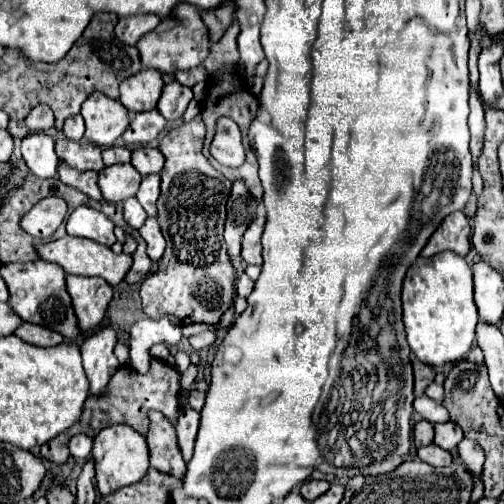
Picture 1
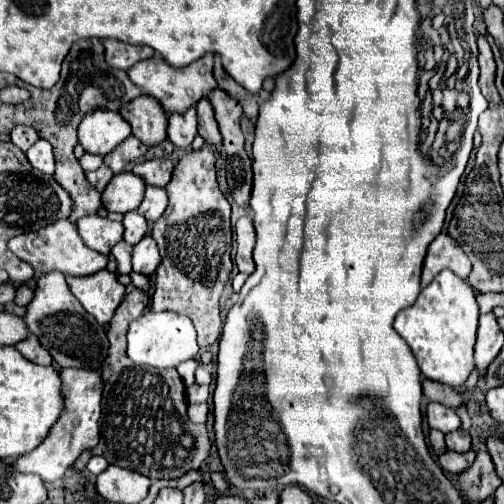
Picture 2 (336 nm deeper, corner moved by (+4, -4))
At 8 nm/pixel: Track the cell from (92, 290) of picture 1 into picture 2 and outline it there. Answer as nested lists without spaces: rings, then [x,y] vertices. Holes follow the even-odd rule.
[[[99,270],[89,276],[67,276],[67,284],[83,308],[95,316],[101,326],[107,326],[125,298],[127,288],[117,280],[117,274]]]

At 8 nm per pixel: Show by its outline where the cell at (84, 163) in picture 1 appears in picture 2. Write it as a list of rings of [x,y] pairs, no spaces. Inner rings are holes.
[[[85,154],[79,162],[81,162],[83,170],[97,170],[103,164],[103,156],[99,156],[99,154]]]

